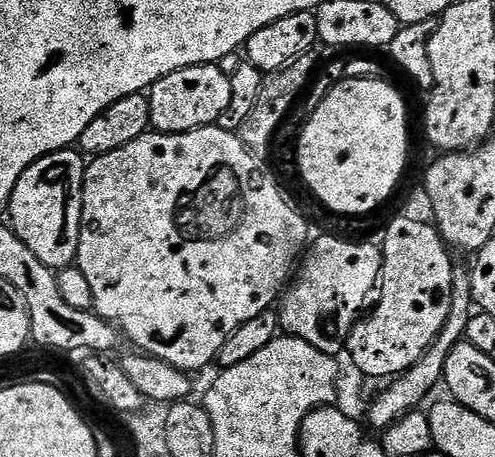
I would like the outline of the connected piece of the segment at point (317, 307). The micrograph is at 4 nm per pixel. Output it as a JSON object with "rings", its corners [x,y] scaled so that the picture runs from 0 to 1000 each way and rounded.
{"rings":[[[673,514],[634,521],[566,656],[560,681],[566,718],[665,779],[683,779],[735,683],[747,641],[752,648],[764,626],[772,595],[774,551],[764,534],[713,532]]]}

